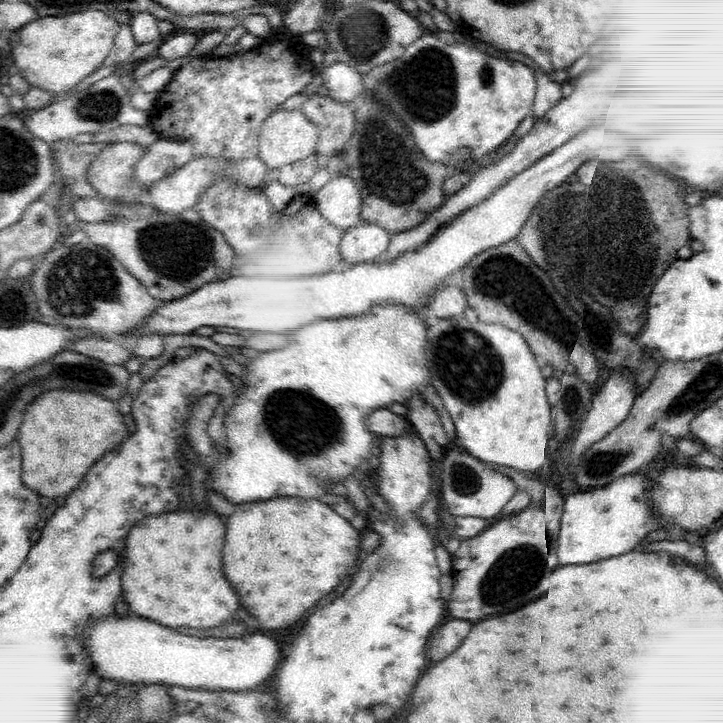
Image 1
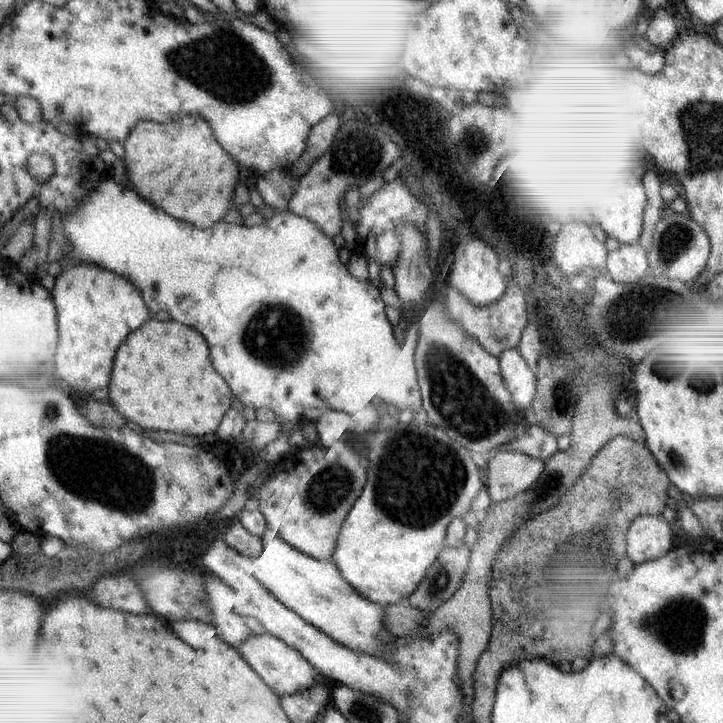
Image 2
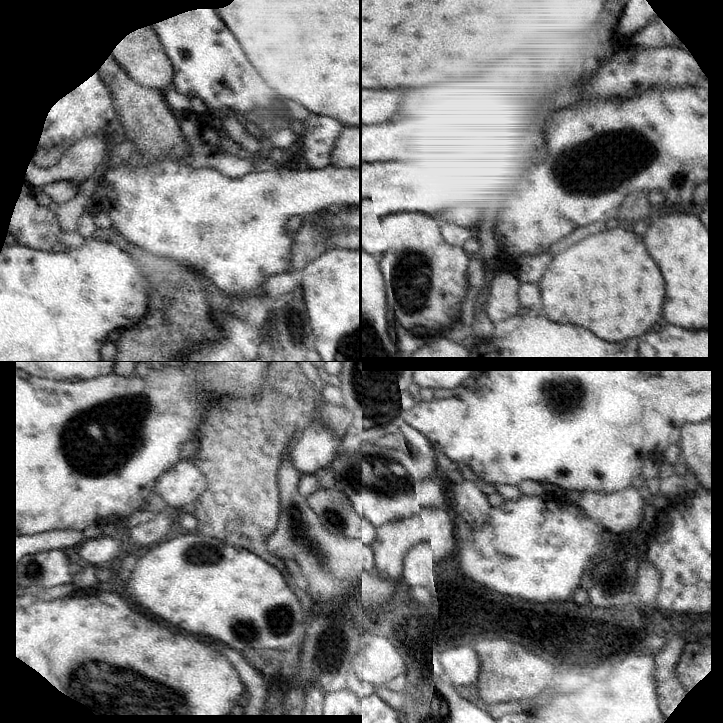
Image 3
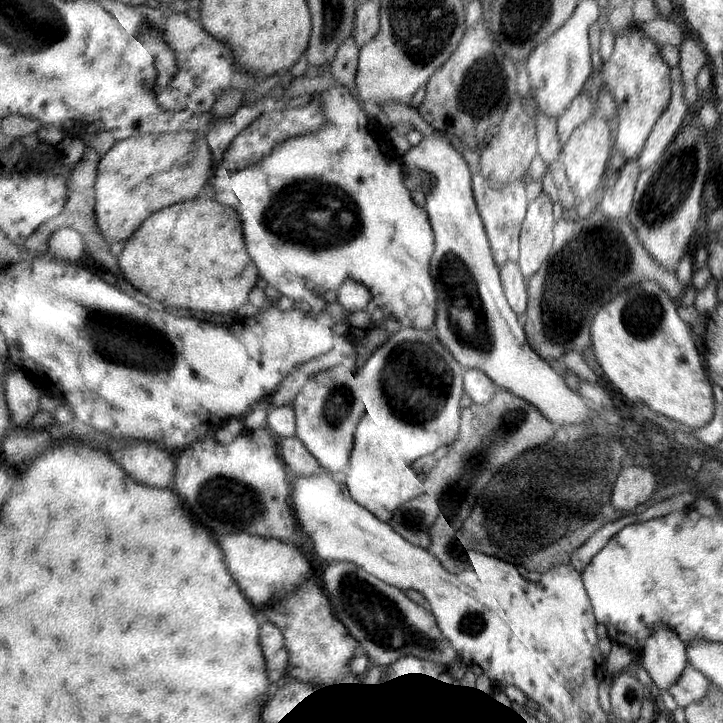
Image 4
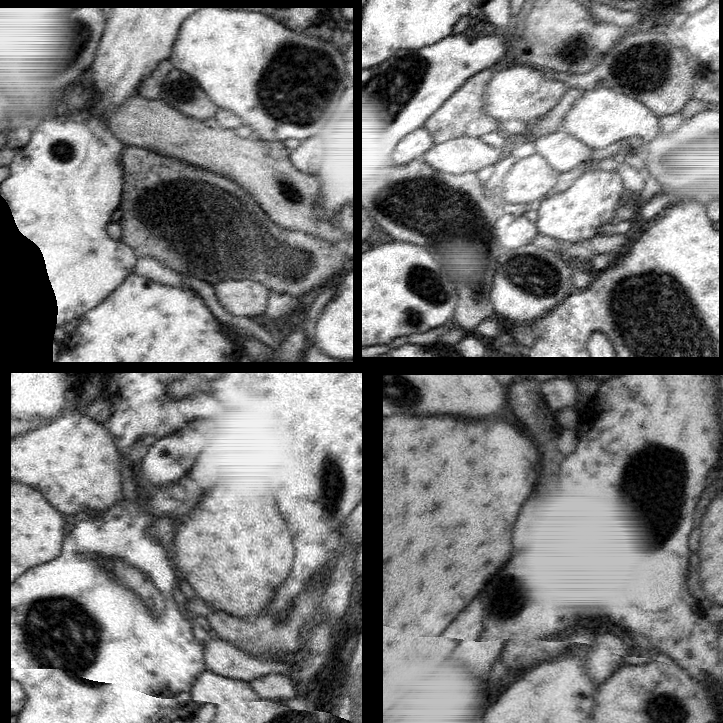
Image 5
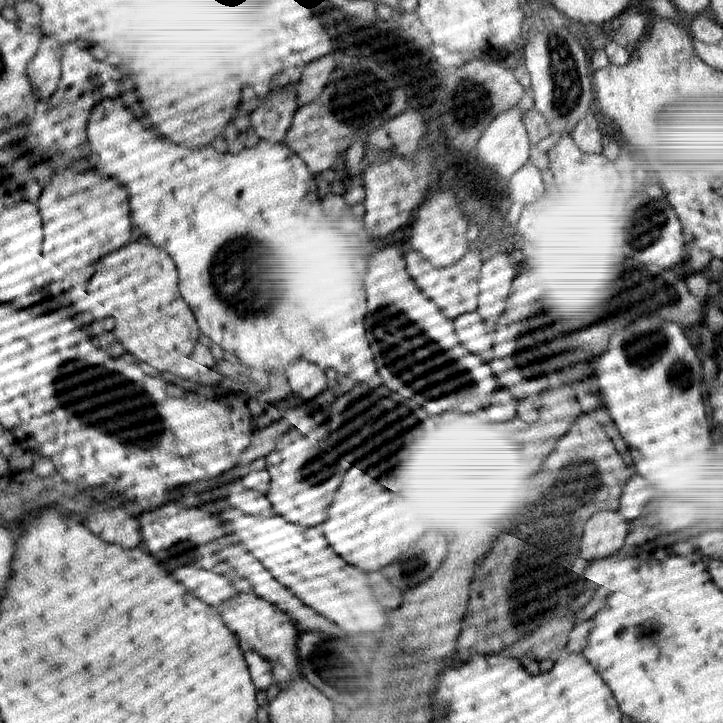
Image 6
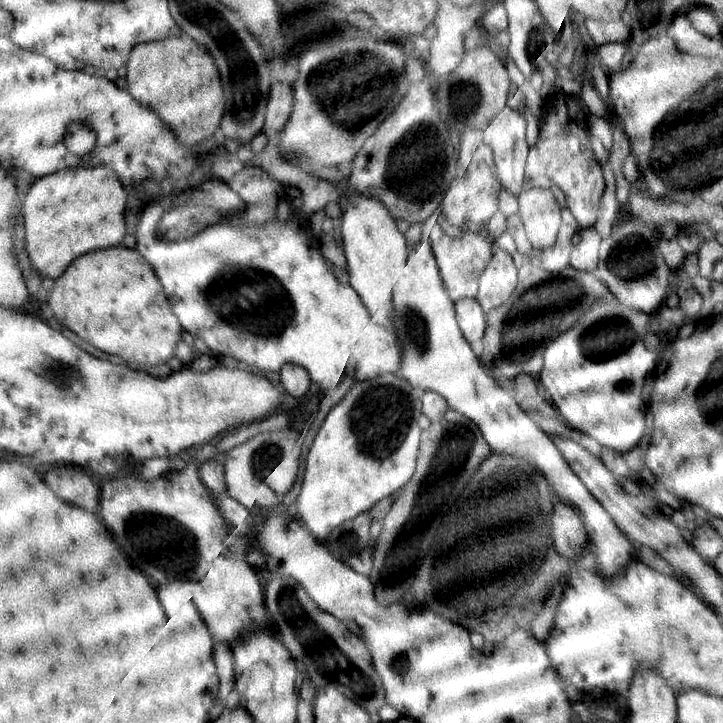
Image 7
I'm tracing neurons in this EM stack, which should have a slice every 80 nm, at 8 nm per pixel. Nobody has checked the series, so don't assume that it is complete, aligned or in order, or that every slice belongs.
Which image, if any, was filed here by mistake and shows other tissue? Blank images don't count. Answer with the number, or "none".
none

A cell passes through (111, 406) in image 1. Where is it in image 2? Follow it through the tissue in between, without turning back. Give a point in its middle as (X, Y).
(179, 167)

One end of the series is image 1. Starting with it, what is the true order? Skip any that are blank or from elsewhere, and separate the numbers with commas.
1, 7, 4, 5, 6, 2, 3

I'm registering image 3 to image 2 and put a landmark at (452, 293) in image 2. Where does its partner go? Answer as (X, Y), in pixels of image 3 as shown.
(441, 514)

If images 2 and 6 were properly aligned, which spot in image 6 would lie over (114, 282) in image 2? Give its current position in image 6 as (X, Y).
(97, 199)

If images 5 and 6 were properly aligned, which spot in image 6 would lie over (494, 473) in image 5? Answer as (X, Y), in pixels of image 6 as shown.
(57, 556)

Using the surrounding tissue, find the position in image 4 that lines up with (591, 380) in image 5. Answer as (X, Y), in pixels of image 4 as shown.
(2, 367)

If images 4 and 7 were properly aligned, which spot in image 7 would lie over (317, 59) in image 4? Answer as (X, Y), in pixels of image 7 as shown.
(229, 139)

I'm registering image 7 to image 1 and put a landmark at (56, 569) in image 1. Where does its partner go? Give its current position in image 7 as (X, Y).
(68, 101)

